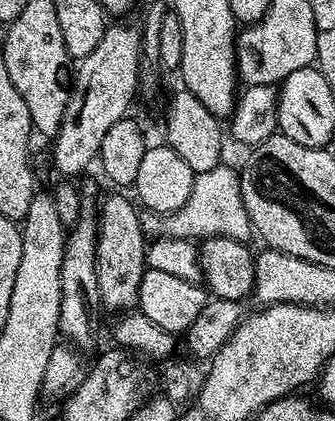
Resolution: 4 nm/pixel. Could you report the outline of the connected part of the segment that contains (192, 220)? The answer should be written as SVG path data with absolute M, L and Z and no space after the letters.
M222 163L216 165L212 170L197 173L194 177L192 194L188 196L188 202L184 206L180 206L178 212L147 215L144 227L150 234L184 238L195 242L210 240L213 236L232 238L243 242L249 241L252 229L248 210L244 206L242 197L241 175L235 169Z

